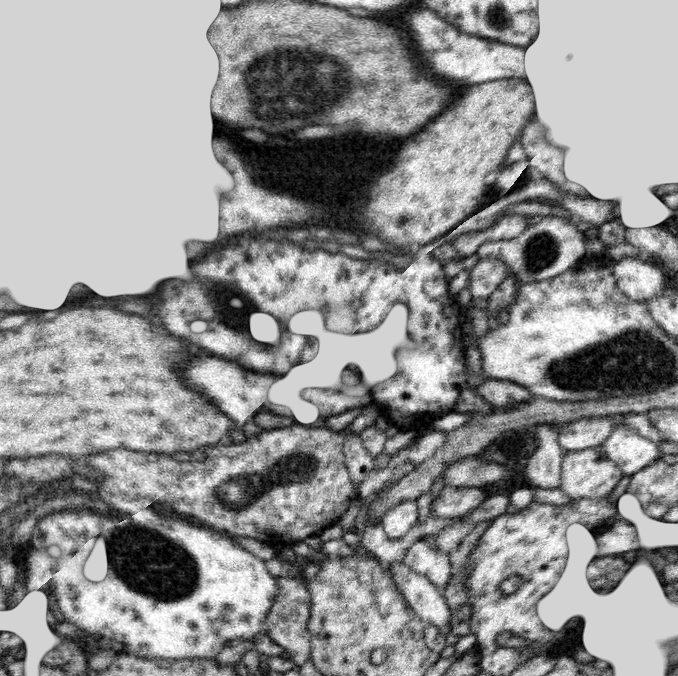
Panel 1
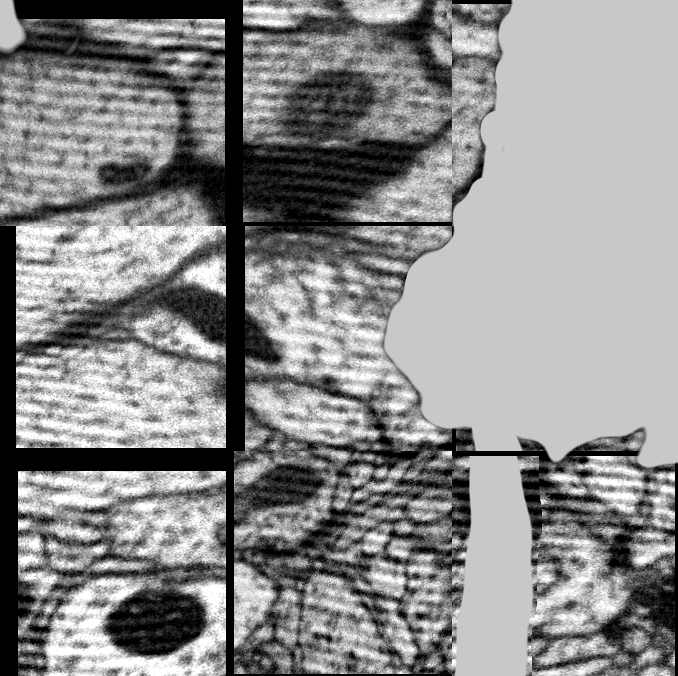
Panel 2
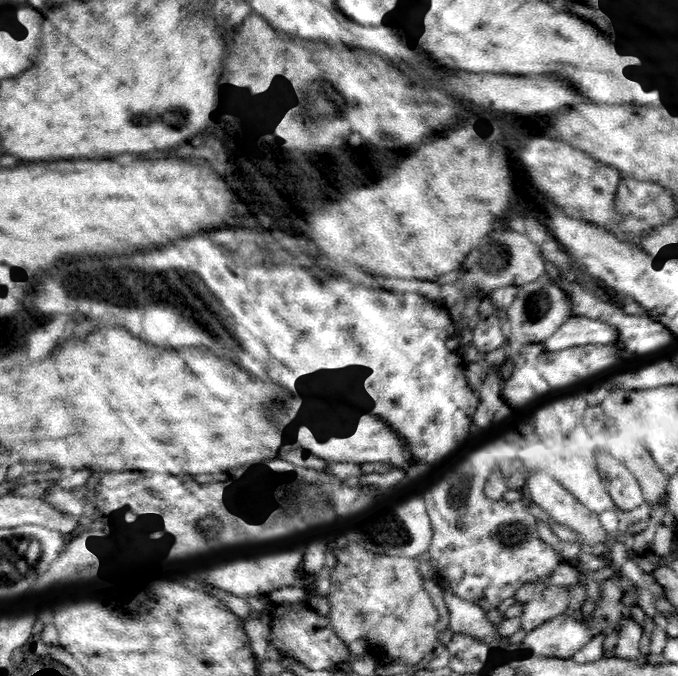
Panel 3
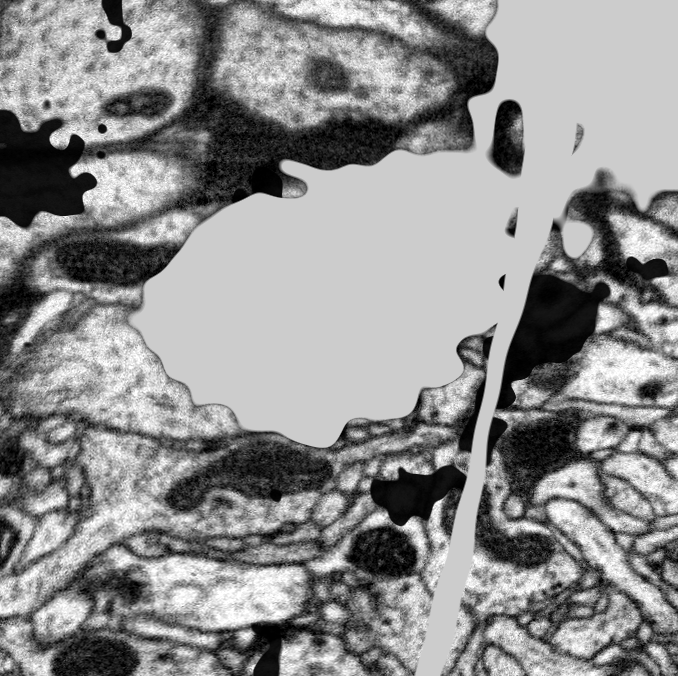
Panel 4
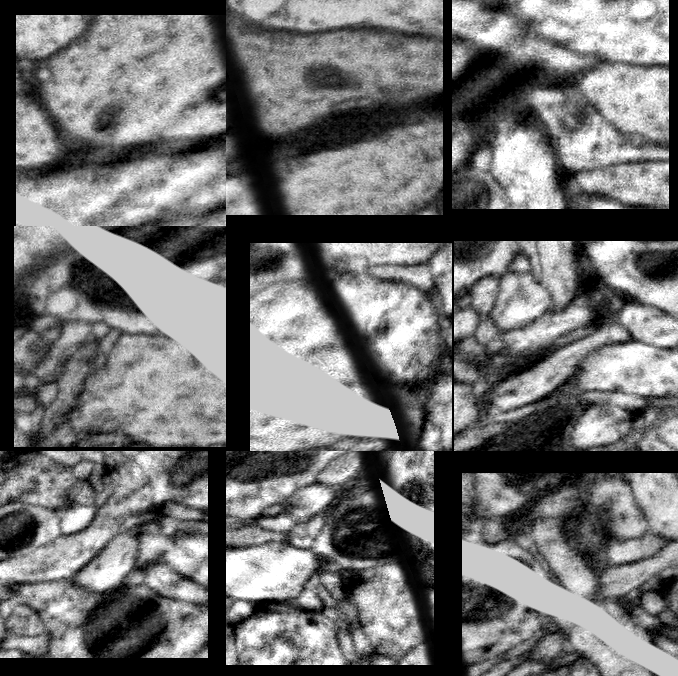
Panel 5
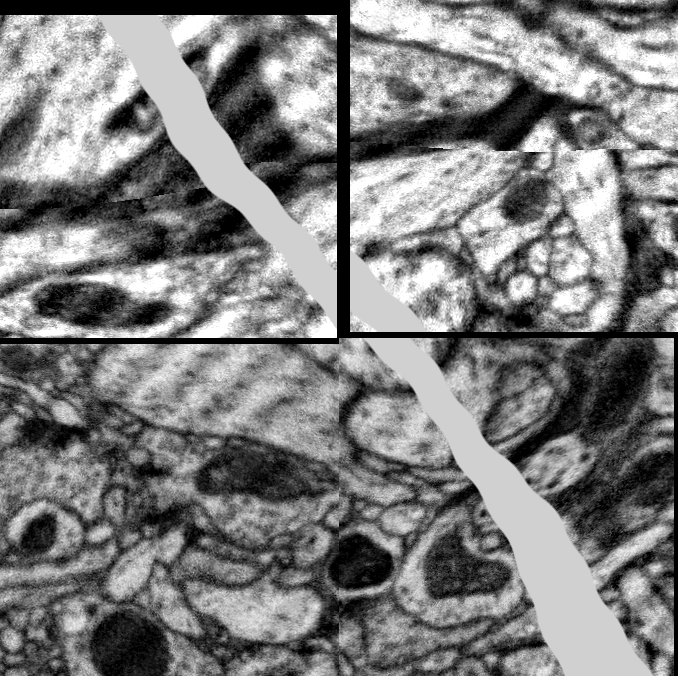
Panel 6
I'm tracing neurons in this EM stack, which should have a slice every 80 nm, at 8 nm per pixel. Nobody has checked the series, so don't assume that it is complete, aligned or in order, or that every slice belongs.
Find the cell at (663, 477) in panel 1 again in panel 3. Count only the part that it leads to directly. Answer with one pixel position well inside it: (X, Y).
(619, 480)

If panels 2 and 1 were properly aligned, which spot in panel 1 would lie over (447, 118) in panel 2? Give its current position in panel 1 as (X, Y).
(443, 107)

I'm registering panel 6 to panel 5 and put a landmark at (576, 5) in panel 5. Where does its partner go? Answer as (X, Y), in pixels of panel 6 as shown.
(597, 31)

